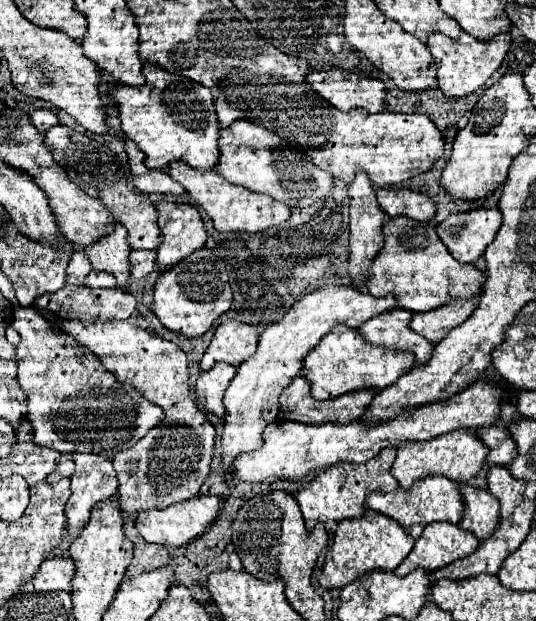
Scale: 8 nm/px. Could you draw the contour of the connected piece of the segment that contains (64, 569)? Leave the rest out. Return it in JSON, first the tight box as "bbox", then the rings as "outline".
{"bbox":[20,558,74,592],"outline":[[[70,558],[44,560],[40,570],[20,586],[20,592],[52,592],[52,590],[70,592],[72,574],[74,574],[74,566]]]}

